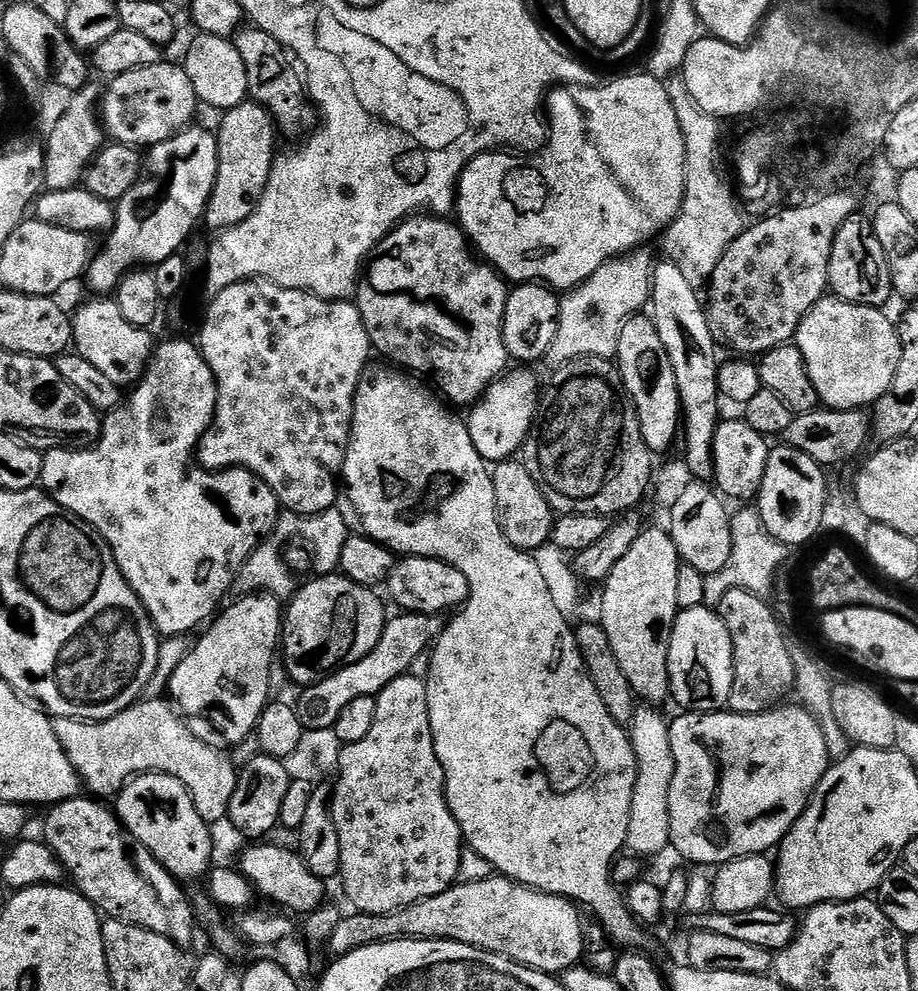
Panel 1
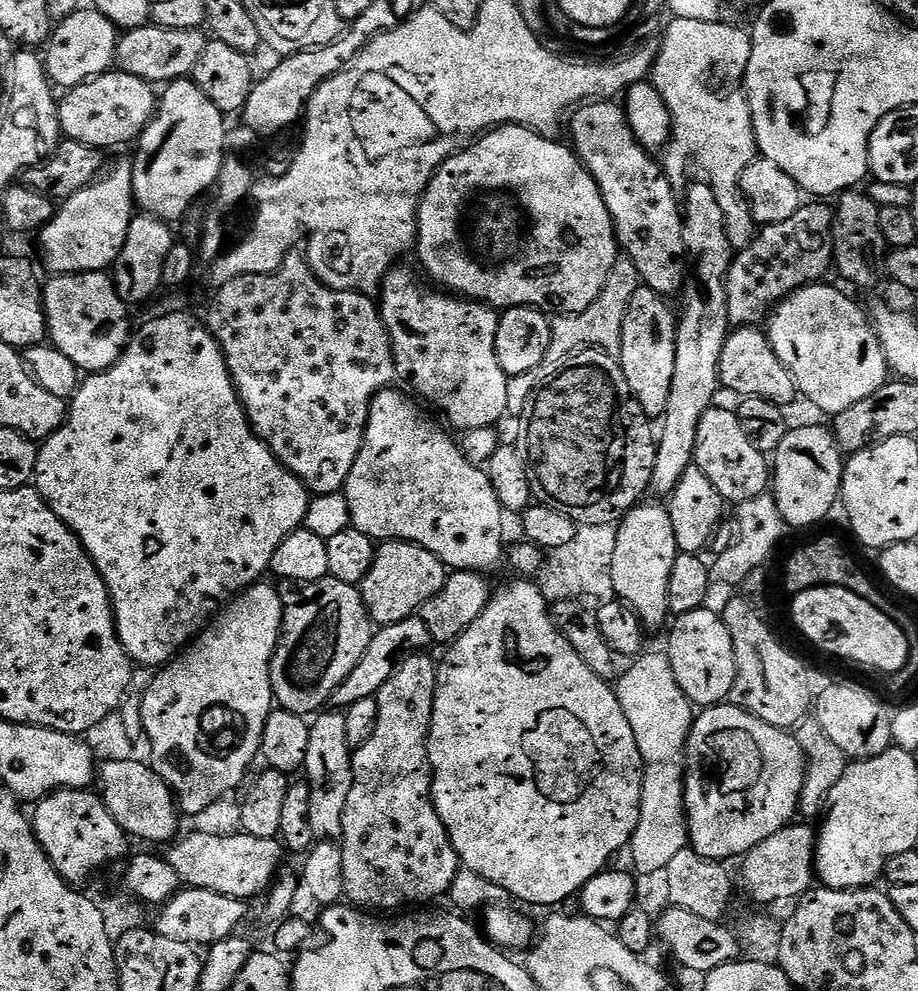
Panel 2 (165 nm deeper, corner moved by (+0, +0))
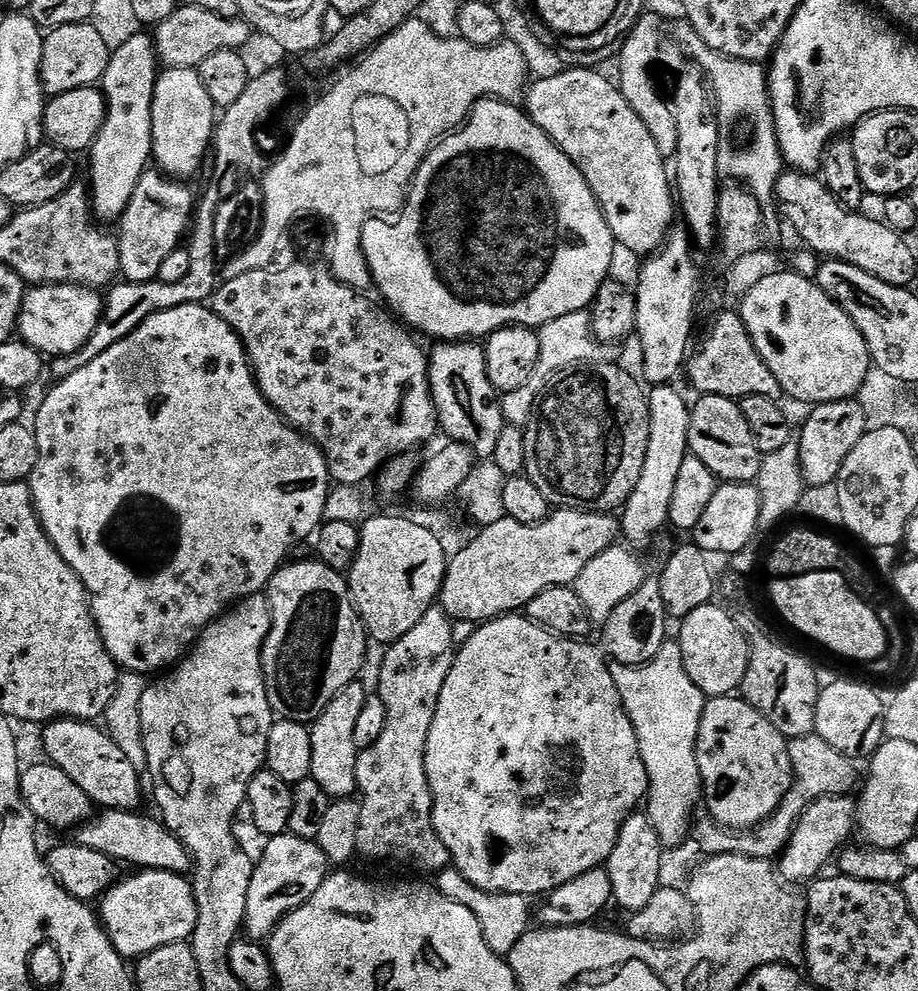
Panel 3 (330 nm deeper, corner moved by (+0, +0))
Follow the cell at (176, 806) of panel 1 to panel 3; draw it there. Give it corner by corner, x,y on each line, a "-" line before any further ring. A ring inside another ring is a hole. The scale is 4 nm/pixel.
53,720
43,725
44,752
49,761
60,768
92,800
93,805
104,810
136,810
140,804
141,773
118,750
103,727
87,720

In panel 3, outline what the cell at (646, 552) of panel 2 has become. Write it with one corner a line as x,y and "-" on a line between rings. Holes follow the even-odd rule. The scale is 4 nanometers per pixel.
656,386
647,393
648,409
650,410
650,446
646,446
646,463
642,466
642,475
638,478
638,486
625,502
622,515
619,517
622,536
633,549
641,550
668,524
670,502
674,499
674,481
678,479
678,469
690,454
688,451
688,427
690,426
690,404
684,401
680,392
675,392
672,386

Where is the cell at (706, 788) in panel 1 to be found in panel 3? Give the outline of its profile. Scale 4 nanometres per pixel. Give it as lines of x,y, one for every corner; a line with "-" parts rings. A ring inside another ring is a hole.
735,695
730,696
713,696
704,705
704,713
702,714
702,722
698,726
698,742
696,743
696,753
698,754
698,770
702,778
702,804
706,809
707,815
711,819
716,820
724,828
734,828
737,830
752,830
756,825
762,823
770,813
775,812
776,808
782,802
782,798
790,790
792,785
792,763
790,762
790,754
788,753
788,740
774,726
770,726
770,722
766,722
766,718
762,718
762,714
758,714
758,710
754,710
744,699
737,698

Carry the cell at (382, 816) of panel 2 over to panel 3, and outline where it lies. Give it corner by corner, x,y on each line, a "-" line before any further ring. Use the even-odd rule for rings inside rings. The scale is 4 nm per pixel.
434,606
422,614
422,622
410,630
401,640
395,640
387,649
380,664
380,688
378,695
386,706
386,726
374,746
363,749
358,755
356,787
359,792
360,829
357,853
368,860
385,860
388,864
409,864
420,872
438,874
449,867
450,857
438,830
432,821
432,791
426,774
426,738
430,734
430,722
438,710
438,698
442,694
442,682
454,666
458,651
458,639
452,633
454,622
443,608

